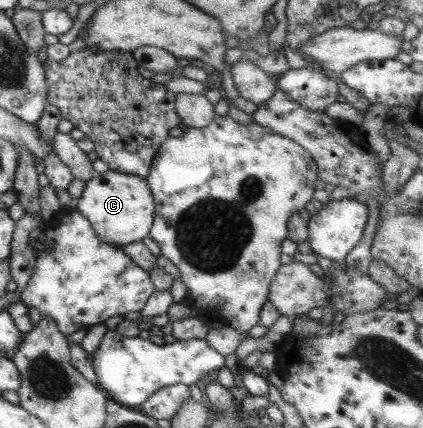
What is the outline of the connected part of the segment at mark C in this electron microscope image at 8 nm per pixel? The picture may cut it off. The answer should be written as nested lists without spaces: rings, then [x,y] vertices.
[[[112,170],[103,173],[94,171],[92,178],[85,181],[74,209],[90,223],[100,240],[120,249],[141,241],[149,233],[153,223],[154,201],[145,179]]]

